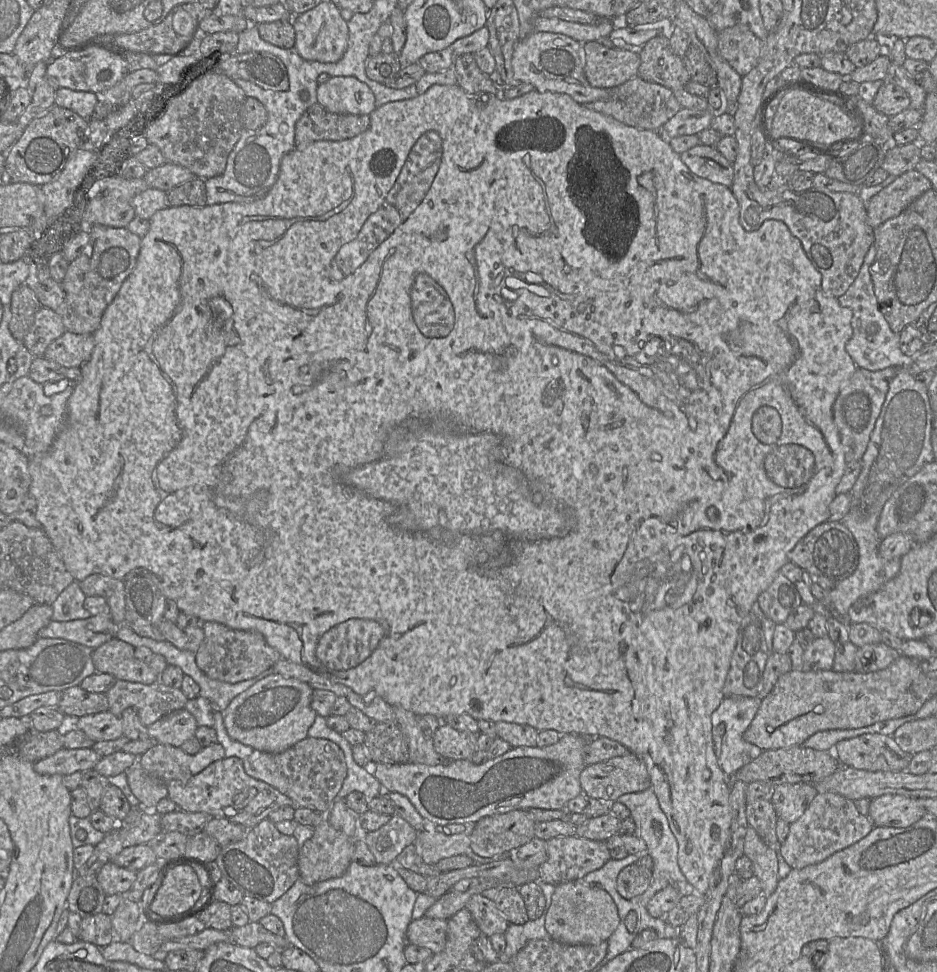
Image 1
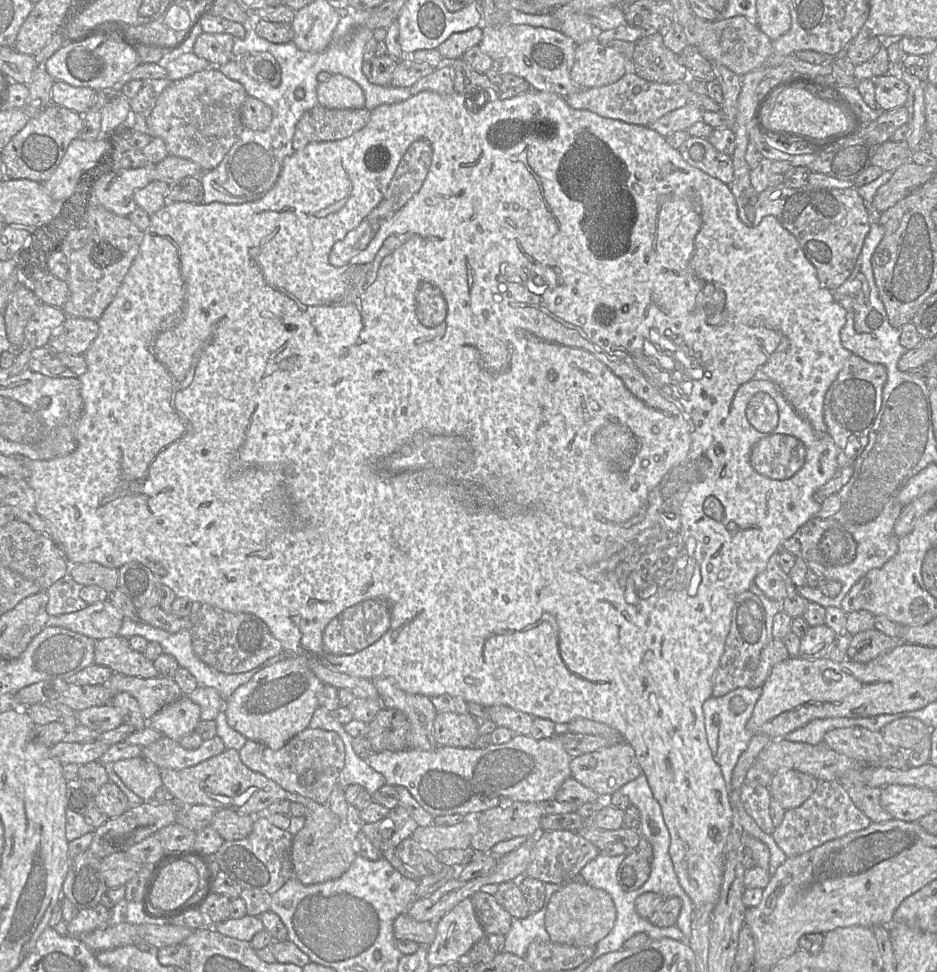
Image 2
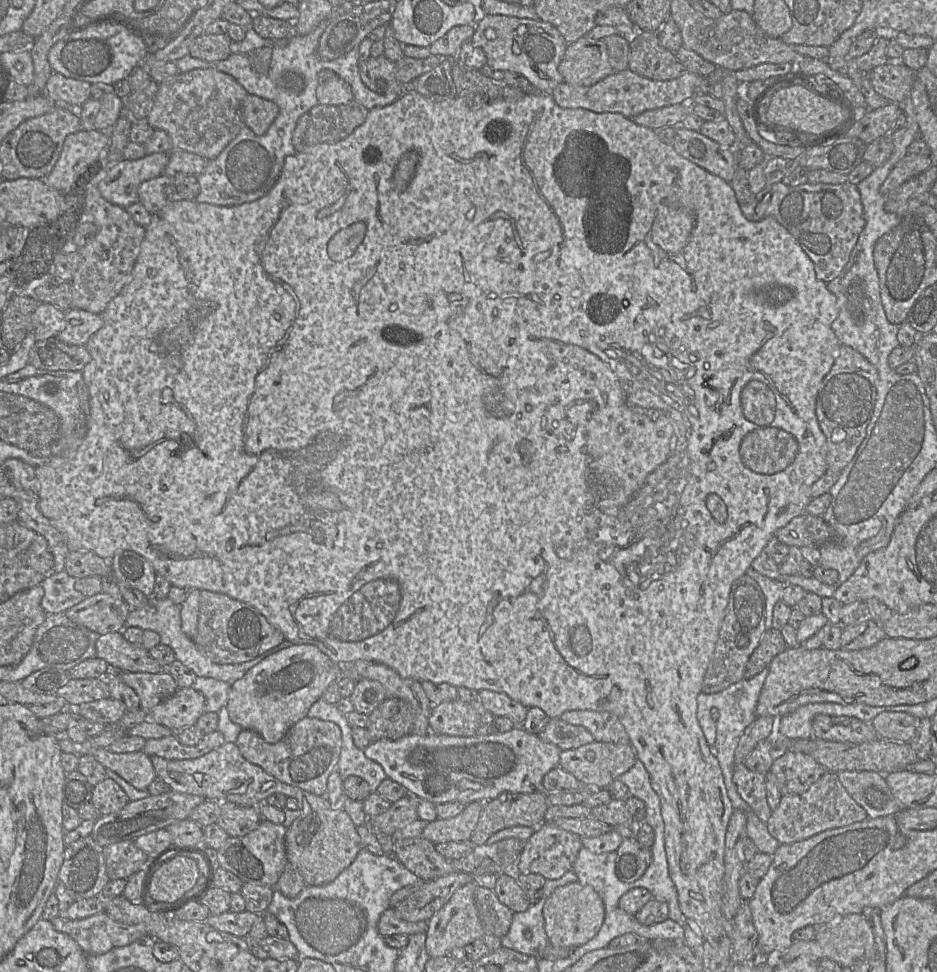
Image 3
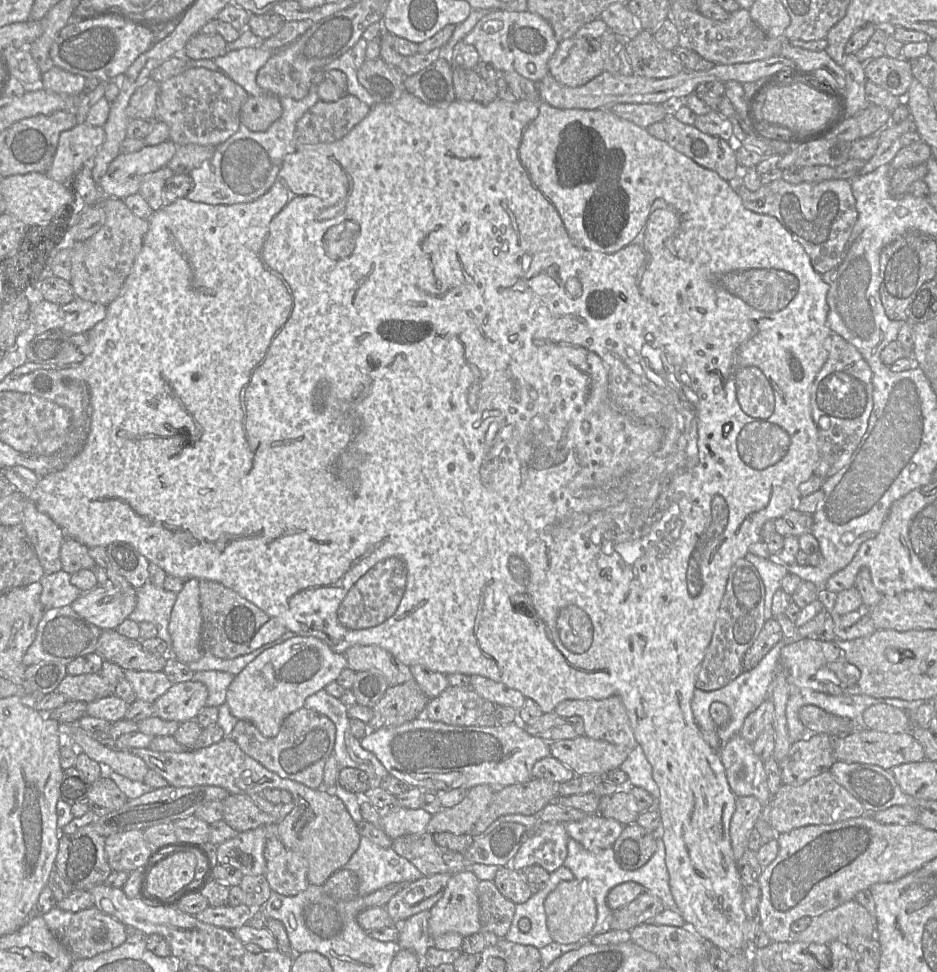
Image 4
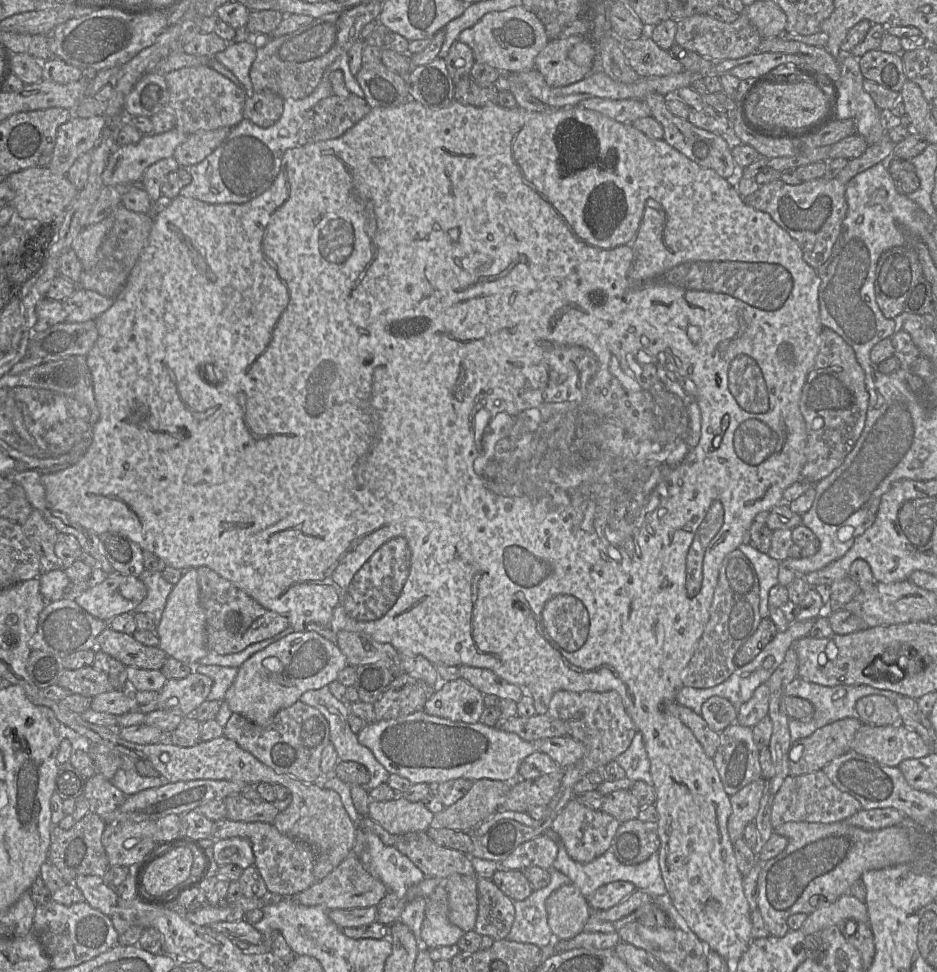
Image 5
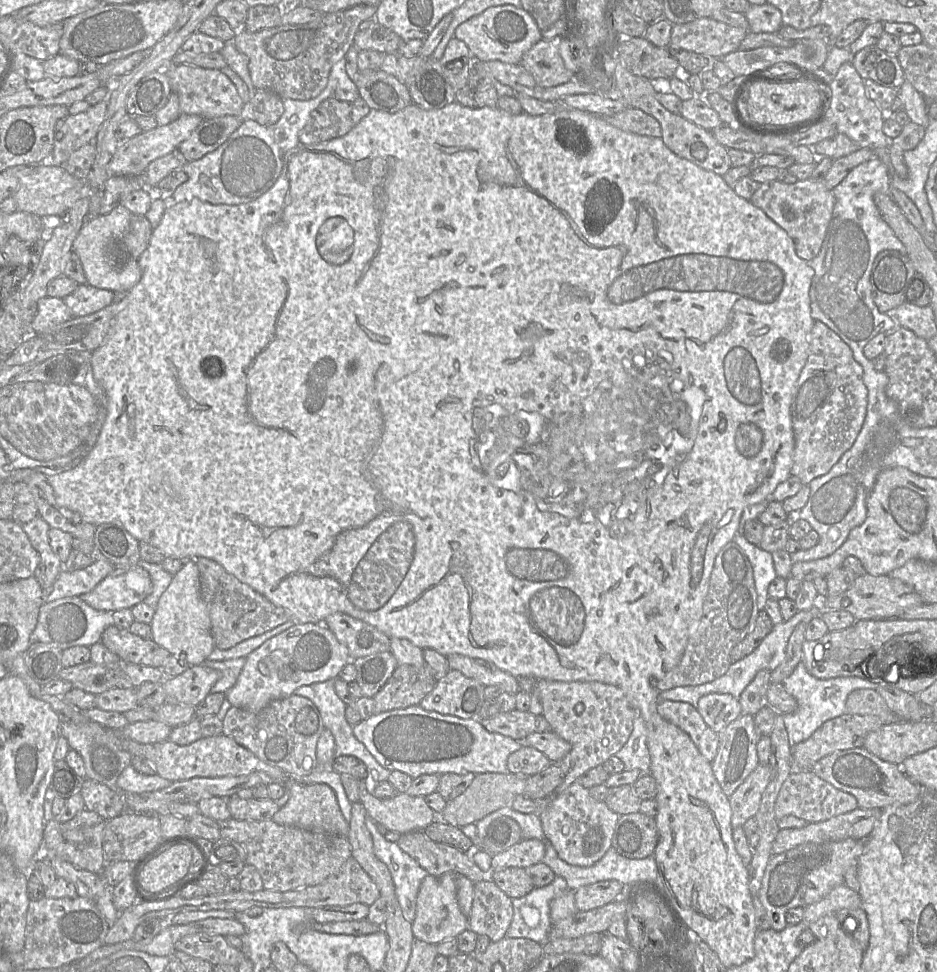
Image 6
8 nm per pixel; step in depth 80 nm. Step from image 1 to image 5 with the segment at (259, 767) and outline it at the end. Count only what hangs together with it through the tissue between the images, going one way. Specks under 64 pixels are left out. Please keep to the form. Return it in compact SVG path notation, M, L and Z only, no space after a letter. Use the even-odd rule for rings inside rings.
M301 700L280 710L267 727L253 724L243 716L232 713L223 733L279 774L292 776L306 784L314 784L323 775L321 756L325 747L331 743L329 723L320 711Z

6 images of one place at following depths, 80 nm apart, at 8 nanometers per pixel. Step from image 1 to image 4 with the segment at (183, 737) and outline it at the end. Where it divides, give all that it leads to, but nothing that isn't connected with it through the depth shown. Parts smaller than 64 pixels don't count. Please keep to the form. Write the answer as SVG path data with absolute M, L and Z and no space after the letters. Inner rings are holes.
M194 680L172 684L172 686L154 702L154 716L163 720L183 723L195 720L206 706L207 687Z

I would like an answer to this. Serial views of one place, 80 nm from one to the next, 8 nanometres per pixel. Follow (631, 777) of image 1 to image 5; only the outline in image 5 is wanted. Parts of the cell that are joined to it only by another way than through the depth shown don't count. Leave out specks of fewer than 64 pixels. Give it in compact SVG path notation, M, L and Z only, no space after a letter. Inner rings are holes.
M570 736L545 738L532 743L536 744L539 752L547 754L562 769L577 763L586 751L581 742Z

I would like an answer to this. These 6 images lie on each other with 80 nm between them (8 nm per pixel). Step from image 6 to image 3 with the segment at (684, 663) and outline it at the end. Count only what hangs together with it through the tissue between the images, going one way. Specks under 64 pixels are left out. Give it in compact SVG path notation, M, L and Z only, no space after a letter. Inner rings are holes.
M749 568L731 586L719 637L704 675L702 693L718 693L744 679L747 662L759 645L765 631L764 593L758 583L758 575Z

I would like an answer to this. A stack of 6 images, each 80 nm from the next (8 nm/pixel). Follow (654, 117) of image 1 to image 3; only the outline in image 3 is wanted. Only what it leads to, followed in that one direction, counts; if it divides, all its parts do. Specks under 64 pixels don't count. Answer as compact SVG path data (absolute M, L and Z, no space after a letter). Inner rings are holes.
M628 68L615 72L590 86L573 86L563 82L552 90L551 95L561 108L583 108L597 113L620 113L631 119L647 110L689 103L694 96L695 87L704 80L721 82L722 70L725 69L716 68L714 73L705 77L685 71L676 79L660 81L640 76Z

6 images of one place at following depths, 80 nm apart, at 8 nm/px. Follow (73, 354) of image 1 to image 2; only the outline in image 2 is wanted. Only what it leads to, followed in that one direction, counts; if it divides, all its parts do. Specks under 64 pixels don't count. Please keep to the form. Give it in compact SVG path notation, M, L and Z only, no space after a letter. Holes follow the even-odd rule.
M66 317L61 328L50 338L48 346L57 352L83 355L97 337L97 321Z

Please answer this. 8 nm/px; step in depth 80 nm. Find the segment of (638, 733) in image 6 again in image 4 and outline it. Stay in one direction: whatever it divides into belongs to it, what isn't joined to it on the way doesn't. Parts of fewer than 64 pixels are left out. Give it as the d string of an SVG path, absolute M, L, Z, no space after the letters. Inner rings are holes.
M637 746L628 754L620 768L628 777L633 787L645 789L655 800L655 809L659 799L659 789L652 777L652 767L642 748Z

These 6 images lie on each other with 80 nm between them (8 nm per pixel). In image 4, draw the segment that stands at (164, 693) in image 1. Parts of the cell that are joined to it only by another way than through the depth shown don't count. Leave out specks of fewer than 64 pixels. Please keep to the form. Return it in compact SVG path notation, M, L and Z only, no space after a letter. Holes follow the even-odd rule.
M124 670L124 675L131 684L137 699L152 704L172 686L163 671Z

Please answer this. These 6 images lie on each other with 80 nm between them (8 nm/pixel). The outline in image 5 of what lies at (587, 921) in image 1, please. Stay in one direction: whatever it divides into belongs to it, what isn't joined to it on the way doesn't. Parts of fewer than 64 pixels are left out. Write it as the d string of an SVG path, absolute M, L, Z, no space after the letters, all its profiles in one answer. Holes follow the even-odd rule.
M573 884L554 891L545 903L548 925L554 938L568 940L580 934L590 916L586 898Z

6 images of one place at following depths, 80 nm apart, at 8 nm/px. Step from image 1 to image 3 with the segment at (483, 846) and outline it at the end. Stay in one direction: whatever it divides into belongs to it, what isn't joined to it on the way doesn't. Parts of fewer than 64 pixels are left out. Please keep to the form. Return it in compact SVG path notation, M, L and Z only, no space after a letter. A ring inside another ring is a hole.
M543 790L533 793L502 793L484 803L470 840L474 845L482 845L493 834L506 828L537 828L543 823L548 808L547 793Z

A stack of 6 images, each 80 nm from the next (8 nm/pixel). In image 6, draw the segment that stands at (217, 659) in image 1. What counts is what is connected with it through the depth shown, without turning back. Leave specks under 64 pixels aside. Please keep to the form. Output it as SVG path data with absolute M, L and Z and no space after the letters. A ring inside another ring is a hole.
M198 557L195 560L200 573L201 596L208 607L216 648L221 650L232 648L291 619L290 610L273 604L252 587L227 572L216 561L207 557Z

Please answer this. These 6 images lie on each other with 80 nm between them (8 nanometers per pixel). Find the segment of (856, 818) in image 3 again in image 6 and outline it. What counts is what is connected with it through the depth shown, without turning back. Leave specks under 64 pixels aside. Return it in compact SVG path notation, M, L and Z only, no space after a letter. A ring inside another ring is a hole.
M794 769L781 786L776 798L774 812L777 820L792 815L809 823L814 823L826 821L856 808L858 808L857 800L851 794L835 788L811 771Z

